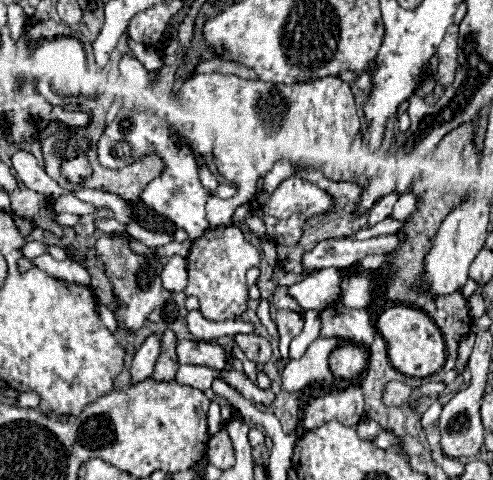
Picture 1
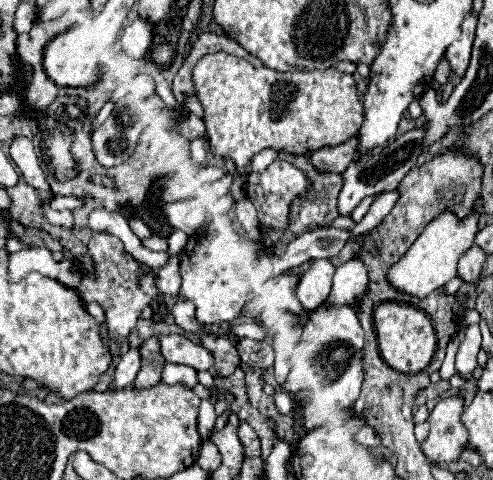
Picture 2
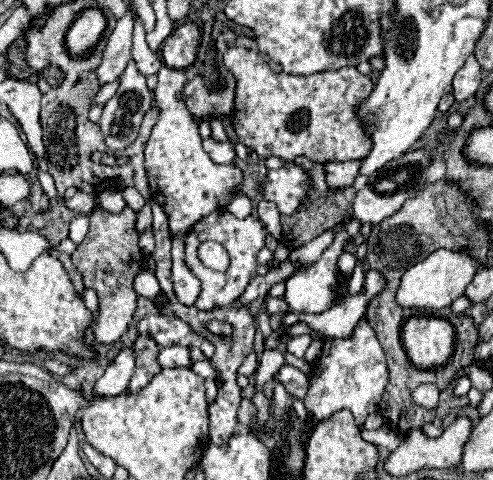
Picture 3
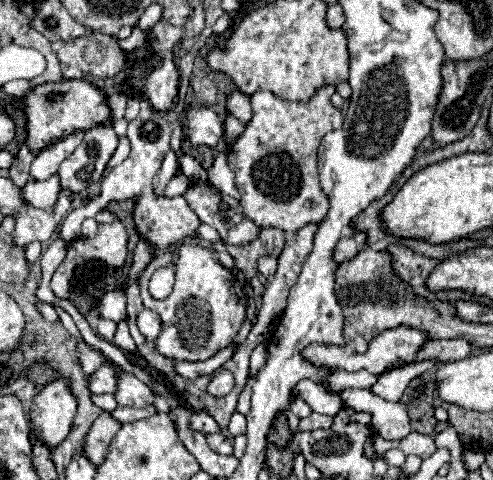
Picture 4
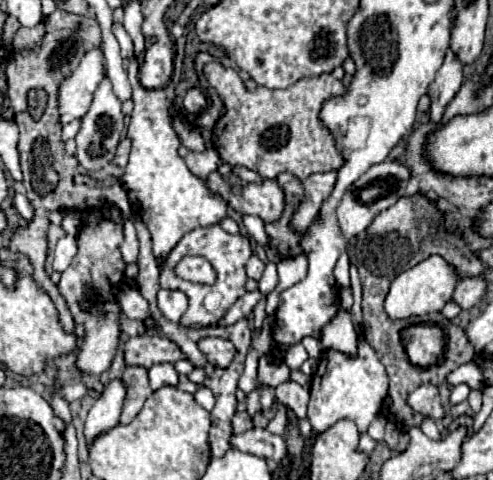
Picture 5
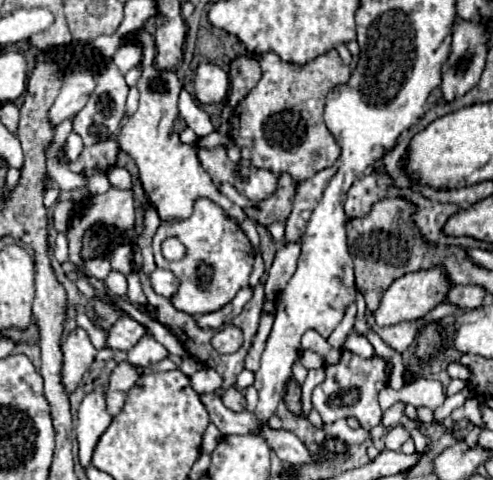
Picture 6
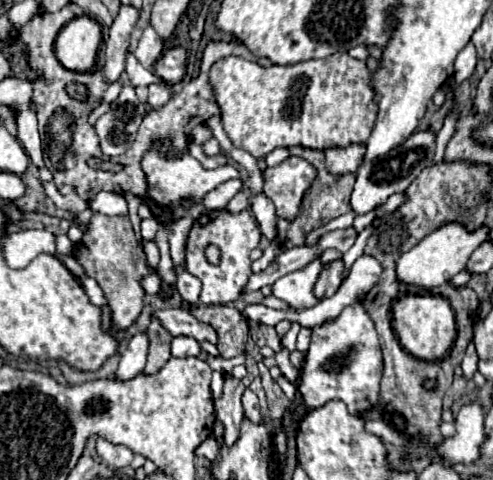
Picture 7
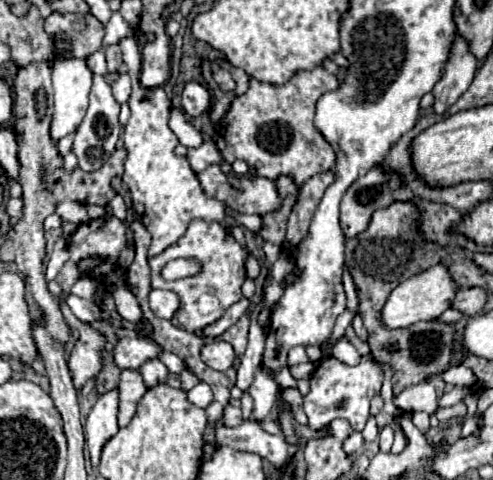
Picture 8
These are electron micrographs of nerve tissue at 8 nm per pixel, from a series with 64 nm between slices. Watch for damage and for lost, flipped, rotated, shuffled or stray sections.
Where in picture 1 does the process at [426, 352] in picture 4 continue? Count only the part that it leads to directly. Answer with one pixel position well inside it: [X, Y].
[484, 268]

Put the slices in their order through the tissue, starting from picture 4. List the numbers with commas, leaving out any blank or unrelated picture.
4, 6, 8, 5, 3, 7, 2, 1

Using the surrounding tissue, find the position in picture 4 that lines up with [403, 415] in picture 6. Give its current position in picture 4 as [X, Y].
[392, 463]

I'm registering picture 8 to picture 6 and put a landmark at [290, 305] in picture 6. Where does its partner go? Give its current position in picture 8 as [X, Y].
[282, 322]

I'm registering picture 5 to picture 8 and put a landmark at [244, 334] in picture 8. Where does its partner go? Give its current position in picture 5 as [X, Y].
[249, 332]

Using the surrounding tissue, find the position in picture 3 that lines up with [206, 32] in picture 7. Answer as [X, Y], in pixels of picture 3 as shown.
[220, 18]

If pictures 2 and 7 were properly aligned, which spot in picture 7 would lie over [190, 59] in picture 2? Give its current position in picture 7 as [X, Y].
[201, 70]

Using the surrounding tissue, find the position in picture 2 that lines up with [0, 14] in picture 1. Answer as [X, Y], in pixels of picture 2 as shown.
[12, 4]

